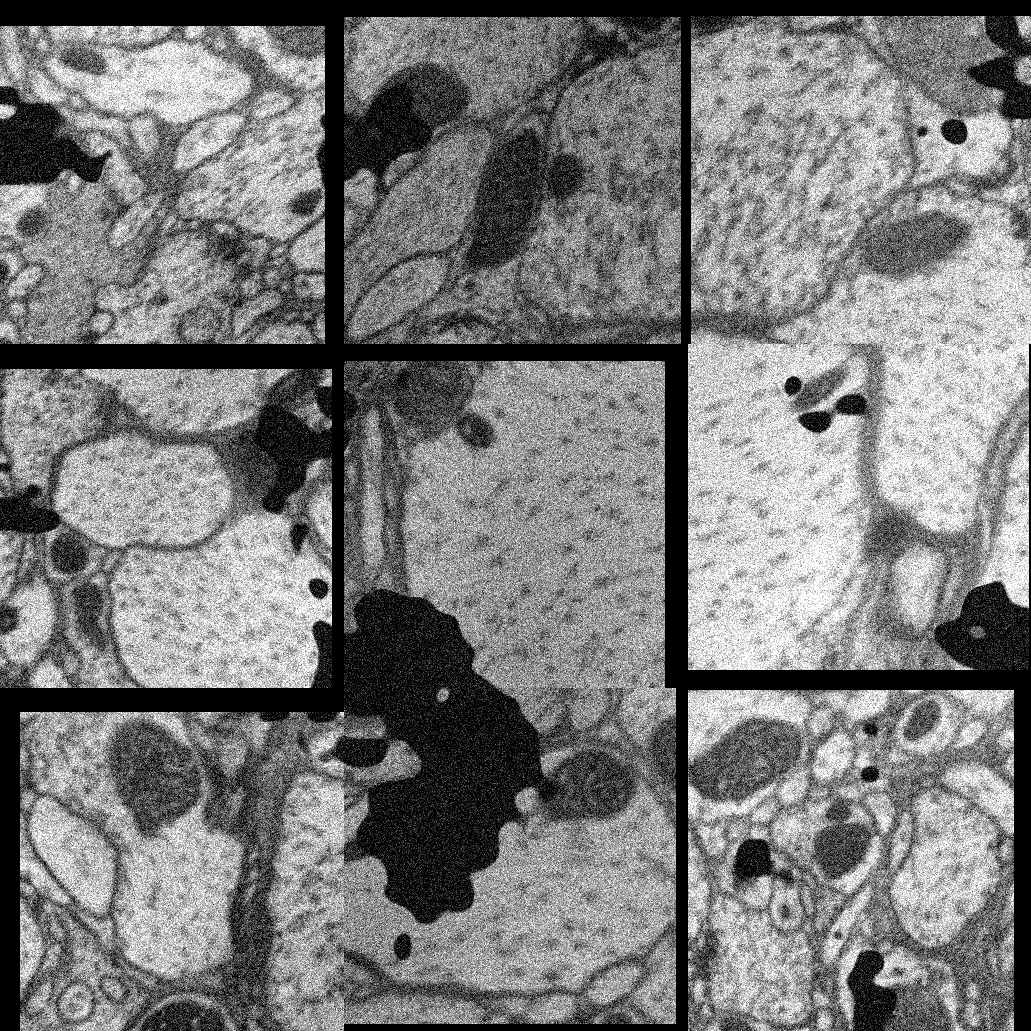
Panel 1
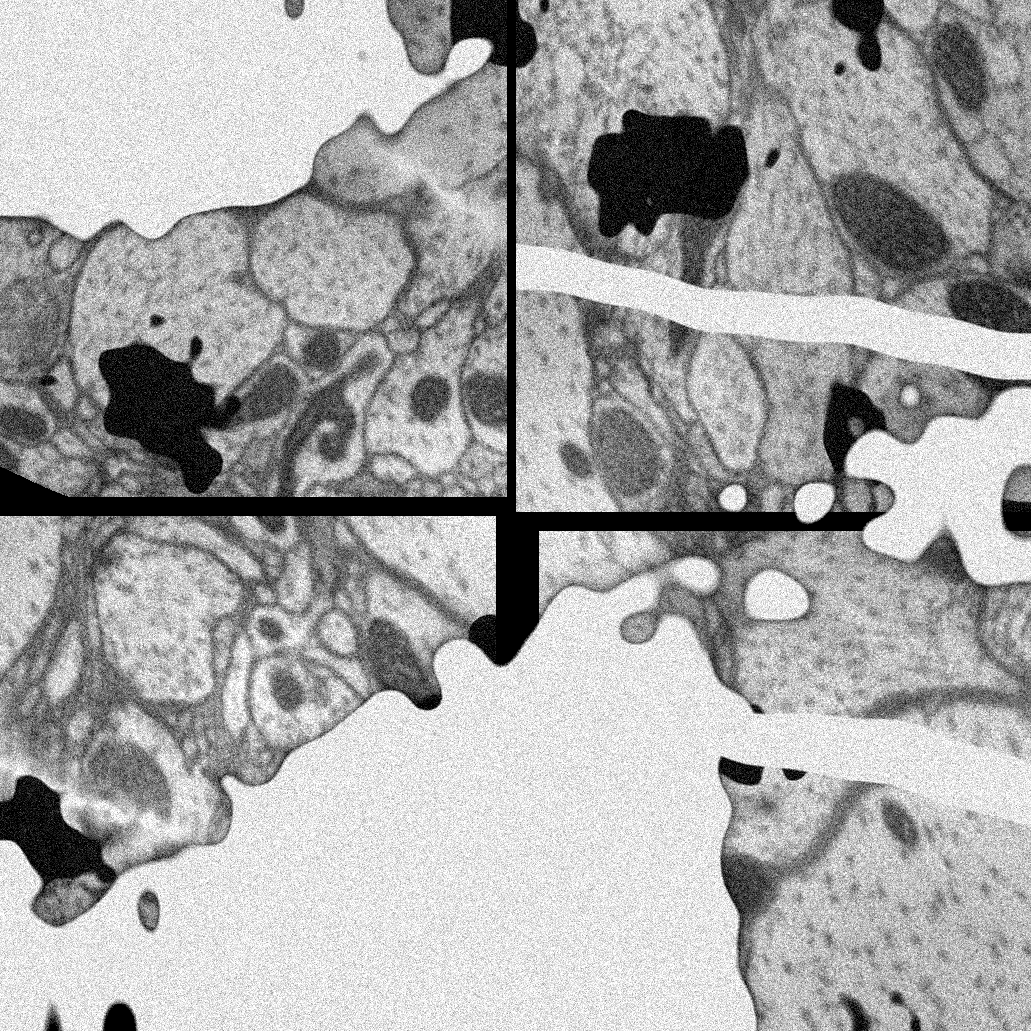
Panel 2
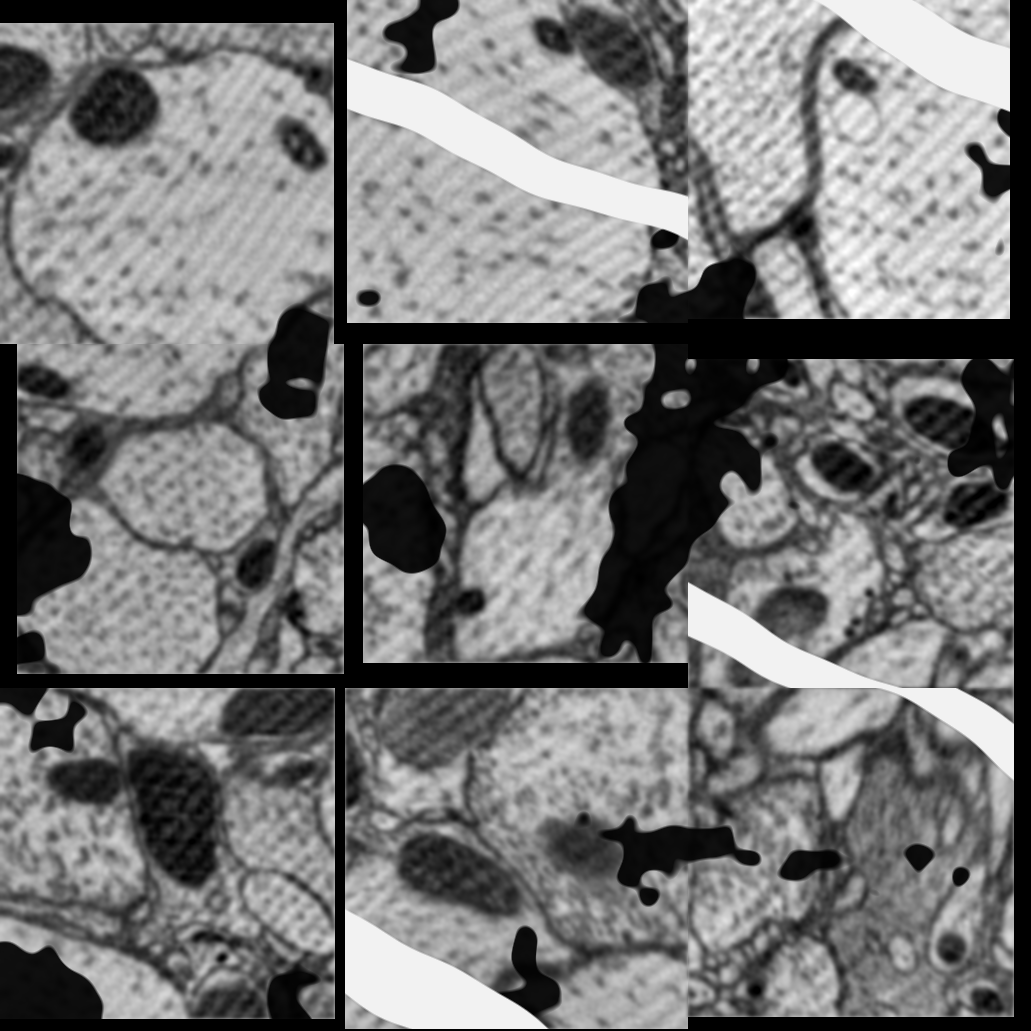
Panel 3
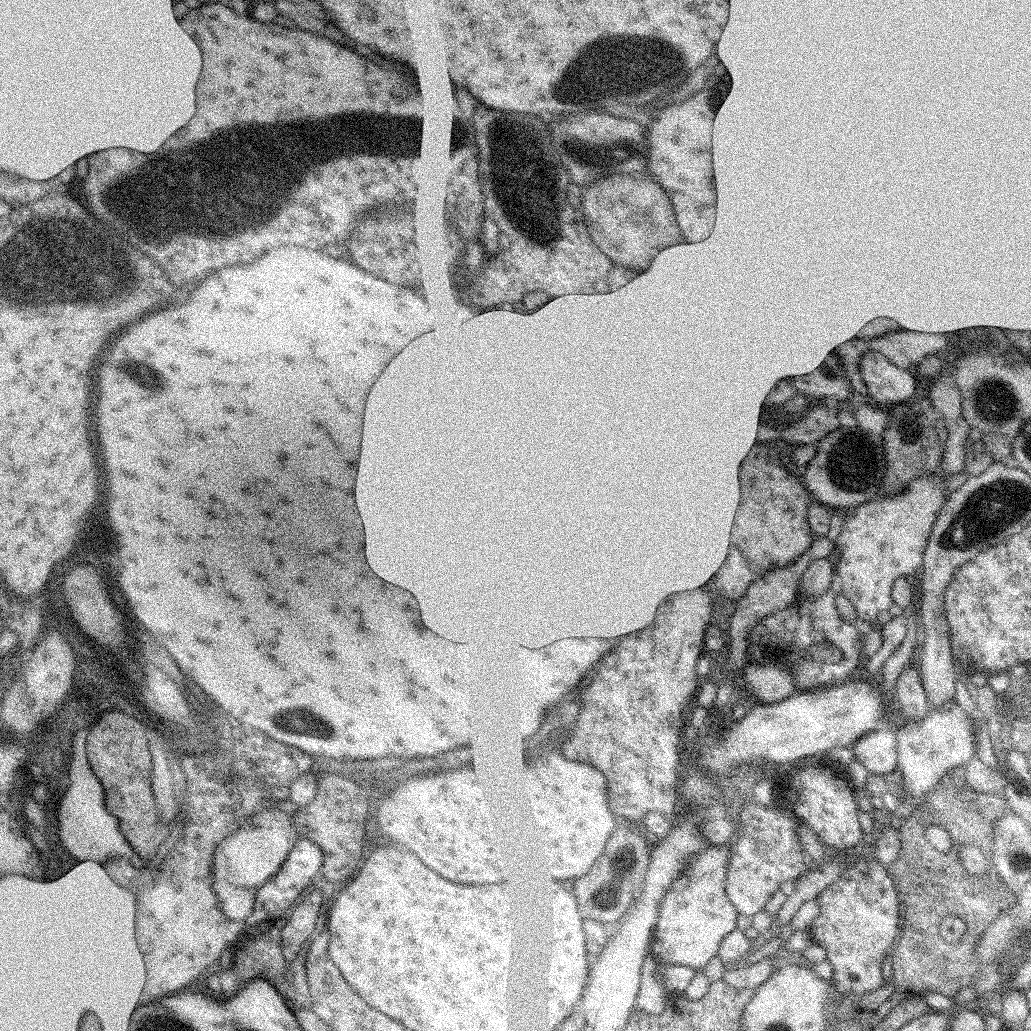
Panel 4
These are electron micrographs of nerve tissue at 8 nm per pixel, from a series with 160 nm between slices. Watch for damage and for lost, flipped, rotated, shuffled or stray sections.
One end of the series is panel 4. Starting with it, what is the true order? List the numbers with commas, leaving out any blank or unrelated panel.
4, 3, 1, 2

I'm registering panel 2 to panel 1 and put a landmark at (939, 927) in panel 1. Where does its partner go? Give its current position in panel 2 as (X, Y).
(138, 665)

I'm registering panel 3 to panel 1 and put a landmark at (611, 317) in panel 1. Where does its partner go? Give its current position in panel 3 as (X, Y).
(63, 906)

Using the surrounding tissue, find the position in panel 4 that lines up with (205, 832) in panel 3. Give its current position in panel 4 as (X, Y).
(557, 200)

